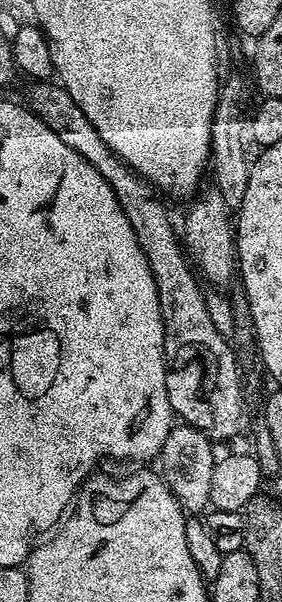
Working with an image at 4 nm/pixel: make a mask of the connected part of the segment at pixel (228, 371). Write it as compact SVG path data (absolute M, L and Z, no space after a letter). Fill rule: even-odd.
M34 80L29 85L25 105L37 118L44 120L44 124L48 124L48 128L52 128L52 132L56 132L56 136L60 136L60 140L64 140L64 144L72 148L72 152L80 152L80 156L84 156L84 160L88 160L88 164L92 164L92 168L96 168L96 172L100 172L100 176L108 180L112 192L116 192L116 200L120 200L120 208L124 208L124 216L128 216L128 224L132 224L132 232L136 232L136 240L148 260L148 268L152 268L152 280L156 280L156 296L160 296L160 312L164 320L166 387L171 411L177 417L179 414L178 418L183 423L199 429L215 443L236 437L246 418L246 402L242 399L242 374L238 371L238 360L234 356L235 347L230 347L228 339L216 332L216 324L212 324L212 316L208 316L206 297L203 290L198 288L199 279L188 261L179 231L170 223L170 214L161 202L163 199L159 191L145 182L131 166L124 164L124 160L120 160L120 156L116 156L116 152L112 152L112 148L108 148L104 140L100 140L100 134L96 132L96 128L92 128L88 116L84 116L80 108L76 108L76 100L68 96L61 84L54 80Z

